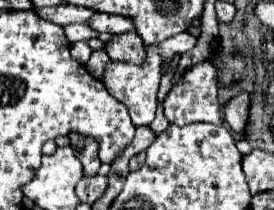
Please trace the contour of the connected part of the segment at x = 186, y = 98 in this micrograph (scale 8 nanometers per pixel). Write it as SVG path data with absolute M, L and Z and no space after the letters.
M198 62L184 70L182 78L176 80L168 96L166 96L166 114L170 124L186 126L192 122L212 122L222 124L220 104L218 104L218 72L210 62Z

